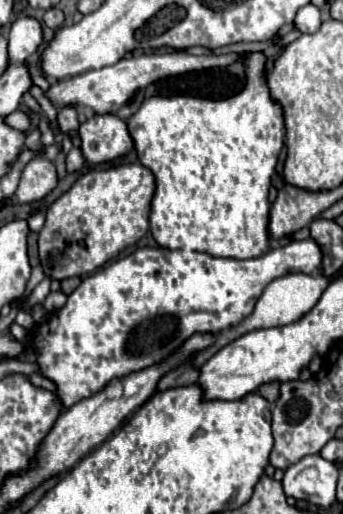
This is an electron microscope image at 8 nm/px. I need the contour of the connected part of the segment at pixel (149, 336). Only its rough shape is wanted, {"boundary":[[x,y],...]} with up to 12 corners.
{"boundary":[[294,240],[250,260],[138,248],[32,330],[64,408],[220,334]]}

